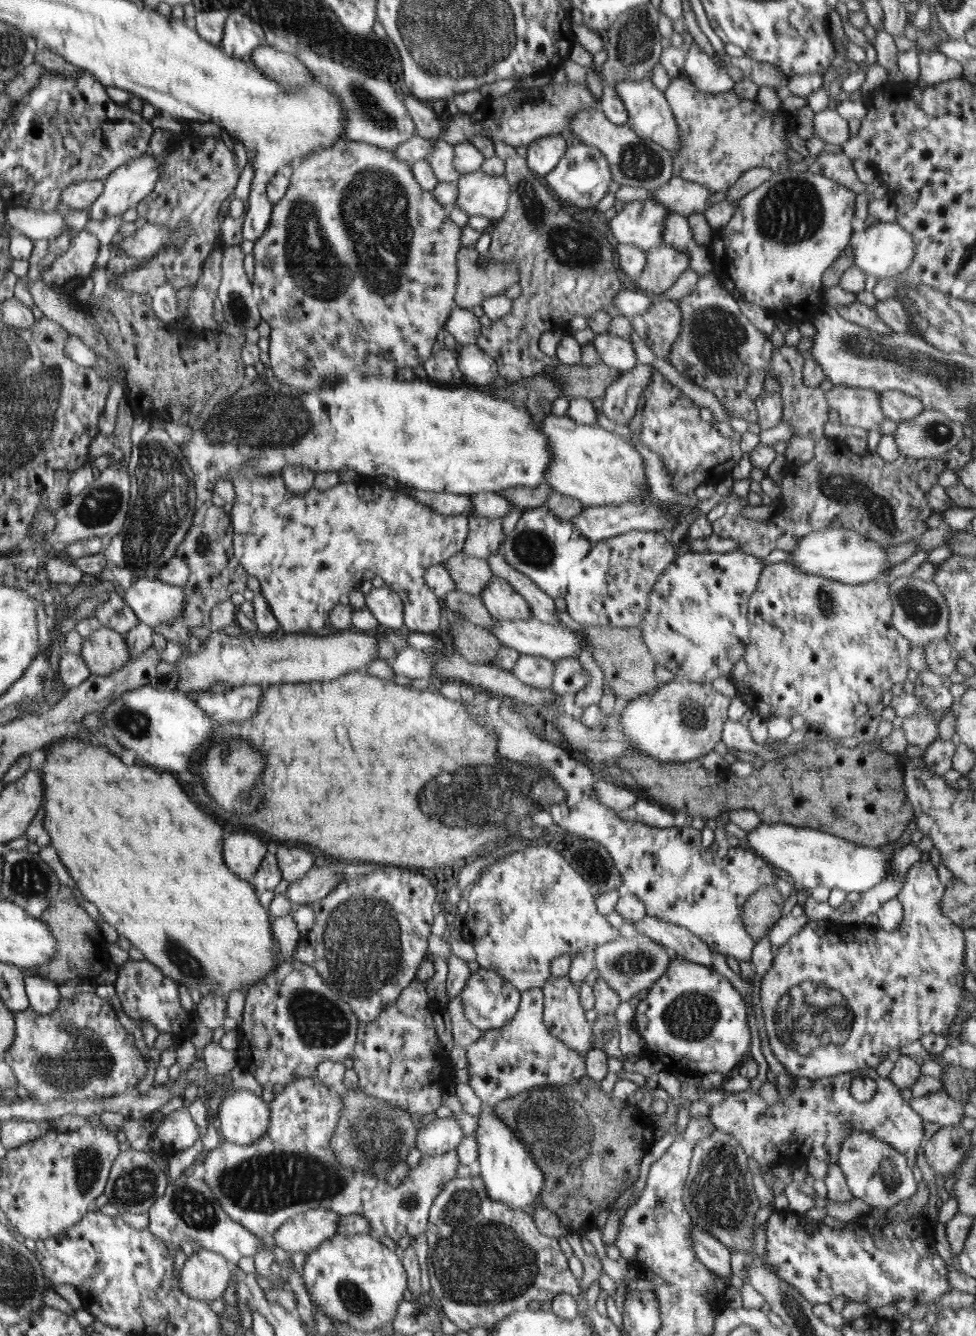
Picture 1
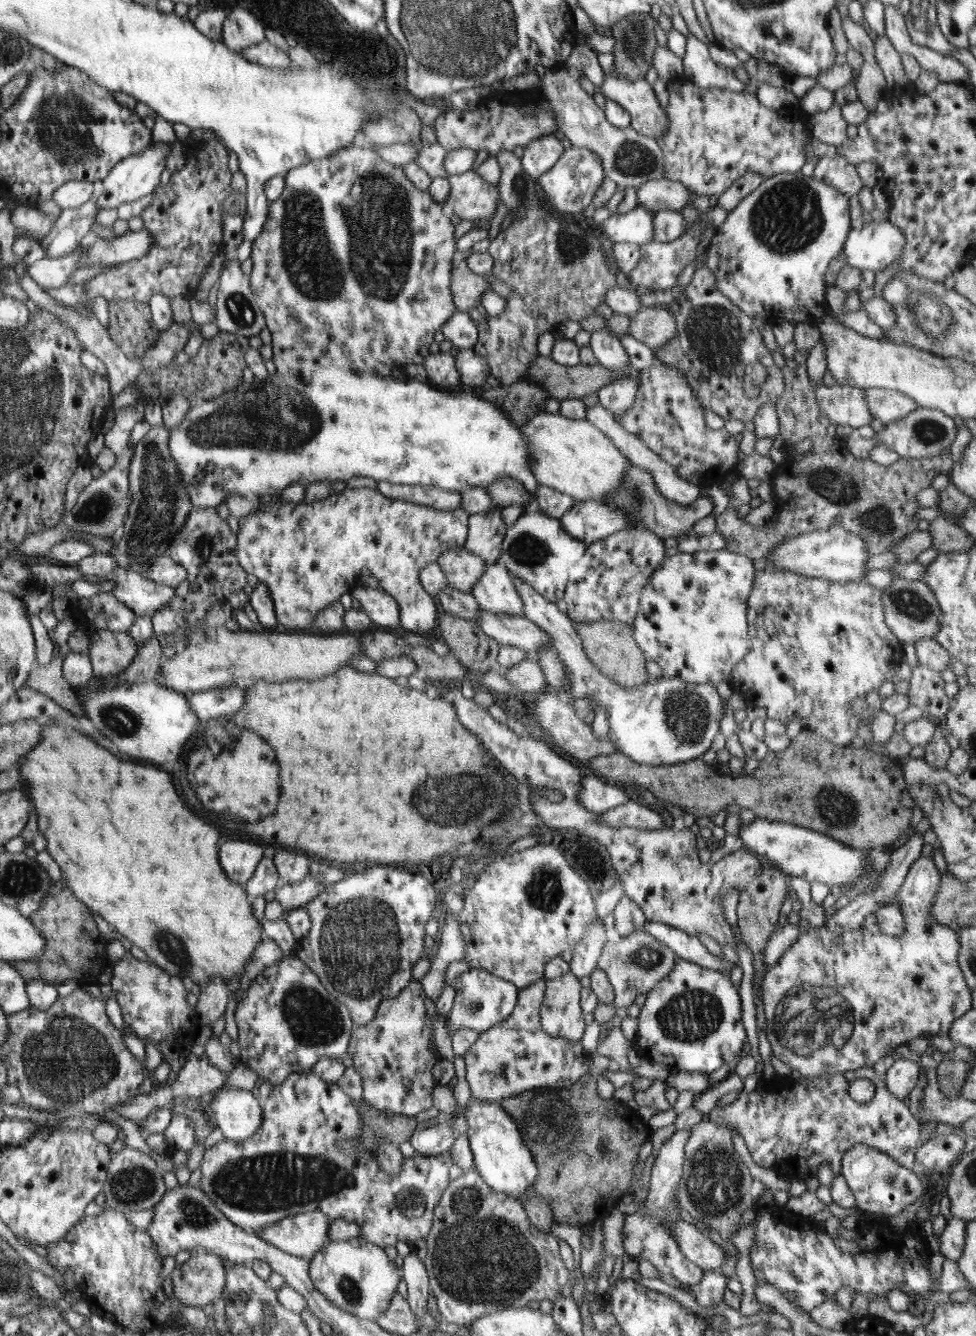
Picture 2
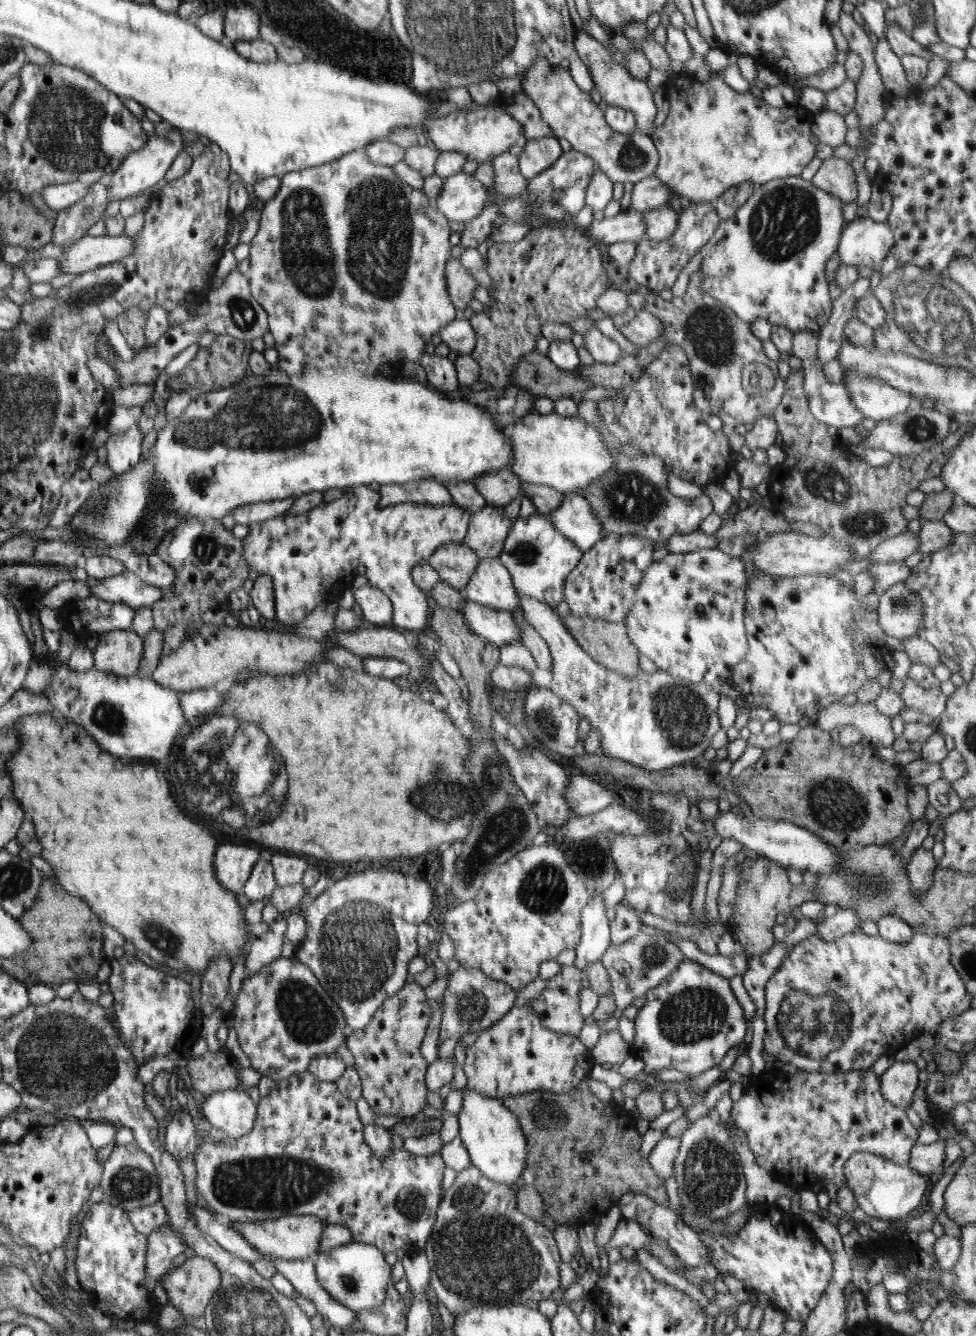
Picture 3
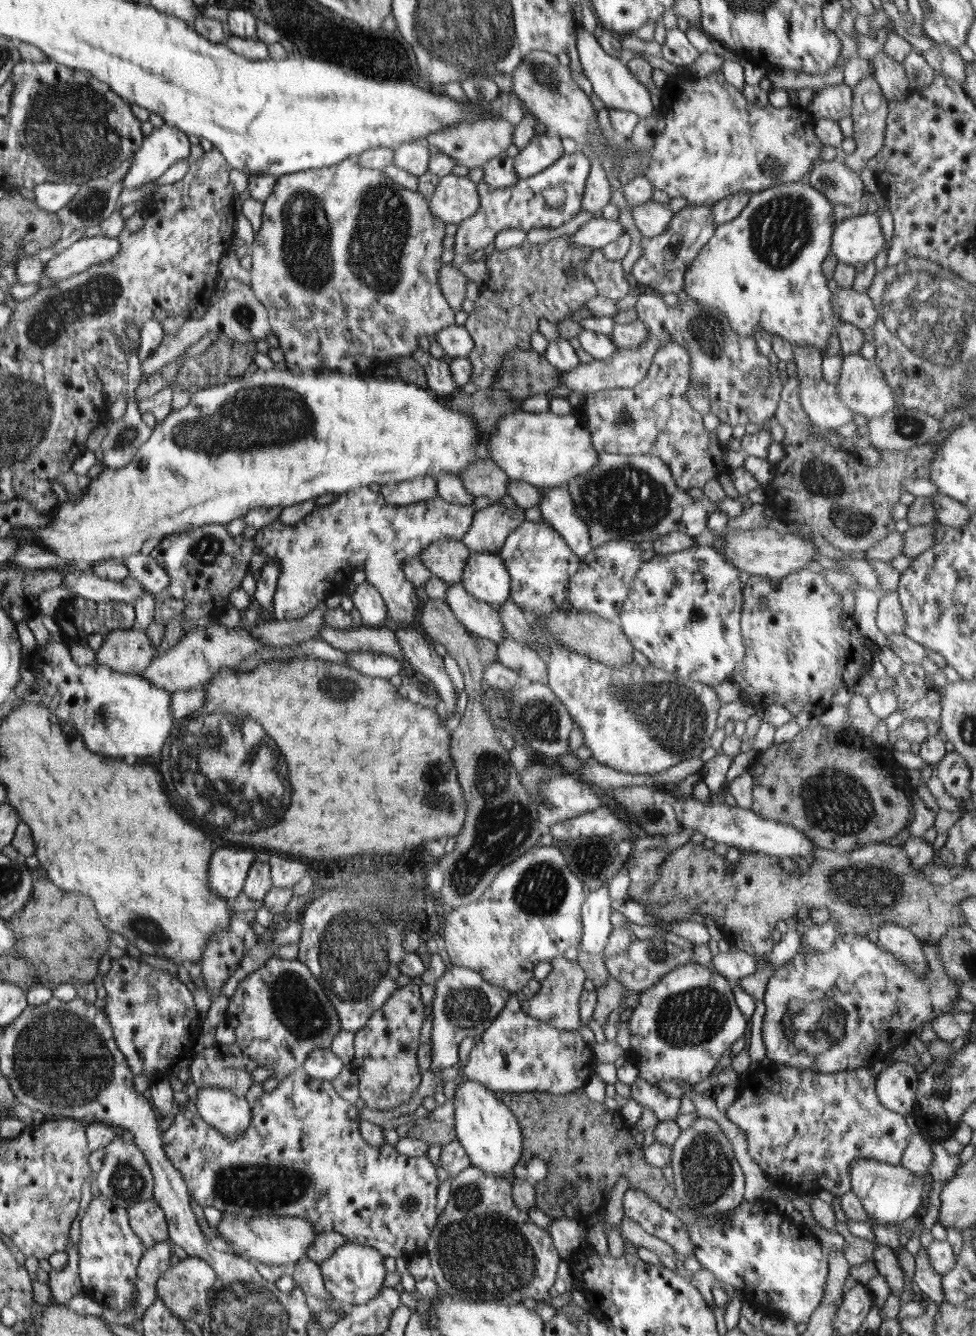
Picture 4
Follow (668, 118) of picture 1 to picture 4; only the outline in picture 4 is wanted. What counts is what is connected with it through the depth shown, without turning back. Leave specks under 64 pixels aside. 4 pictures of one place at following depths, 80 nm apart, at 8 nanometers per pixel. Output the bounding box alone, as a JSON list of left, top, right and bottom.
[577,28,656,119]

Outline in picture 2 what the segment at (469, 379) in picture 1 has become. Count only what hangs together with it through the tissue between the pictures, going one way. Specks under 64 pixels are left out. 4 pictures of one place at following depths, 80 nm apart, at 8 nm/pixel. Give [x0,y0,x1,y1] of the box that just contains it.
[455,348,490,386]

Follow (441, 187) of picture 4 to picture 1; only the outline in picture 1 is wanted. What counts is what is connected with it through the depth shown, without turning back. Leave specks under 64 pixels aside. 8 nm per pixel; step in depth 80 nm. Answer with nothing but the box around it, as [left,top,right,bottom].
[455,170,510,222]

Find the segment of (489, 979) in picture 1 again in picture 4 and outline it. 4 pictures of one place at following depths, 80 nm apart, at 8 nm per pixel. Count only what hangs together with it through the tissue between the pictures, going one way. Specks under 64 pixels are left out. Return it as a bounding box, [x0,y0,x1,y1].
[430,966,511,1073]

